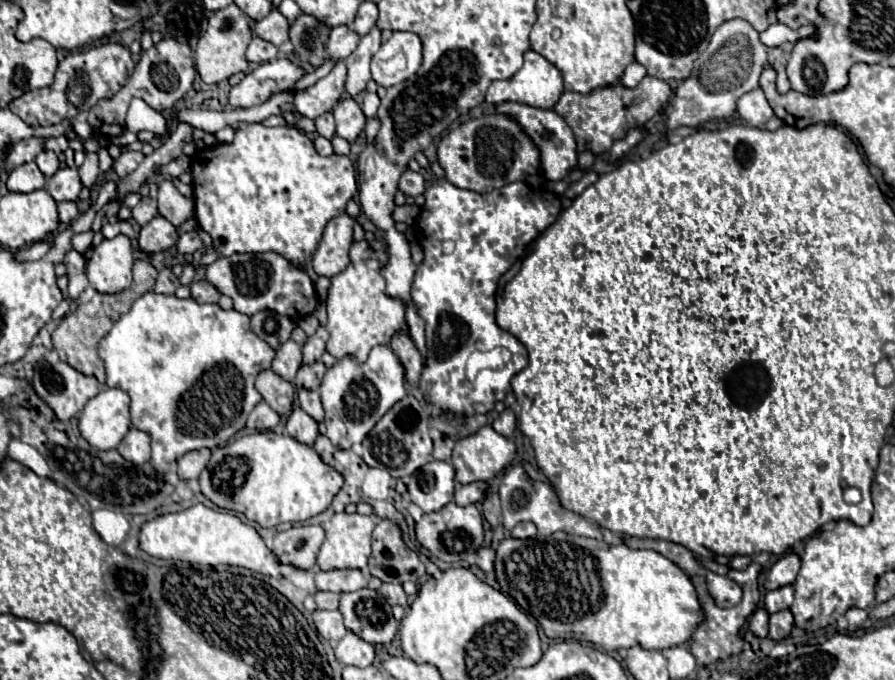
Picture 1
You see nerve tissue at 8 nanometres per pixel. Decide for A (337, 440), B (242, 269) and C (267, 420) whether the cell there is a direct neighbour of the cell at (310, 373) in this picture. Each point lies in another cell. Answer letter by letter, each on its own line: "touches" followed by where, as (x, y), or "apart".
A: touches (322, 378)
B: apart
C: apart

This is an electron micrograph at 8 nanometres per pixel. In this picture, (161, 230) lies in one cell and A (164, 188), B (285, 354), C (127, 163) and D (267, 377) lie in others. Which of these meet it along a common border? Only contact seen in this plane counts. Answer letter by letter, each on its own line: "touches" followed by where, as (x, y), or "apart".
A: touches (167, 220)
B: apart
C: apart
D: apart

